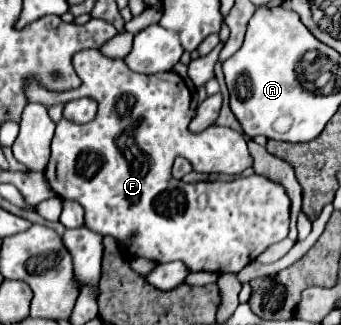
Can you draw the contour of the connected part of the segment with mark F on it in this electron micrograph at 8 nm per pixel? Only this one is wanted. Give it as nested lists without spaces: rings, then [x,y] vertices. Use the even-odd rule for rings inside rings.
[[[80,51],[72,59],[82,85],[72,91],[52,93],[30,83],[26,87],[26,97],[38,101],[46,107],[68,103],[72,99],[90,97],[98,103],[98,115],[86,125],[76,125],[70,121],[56,123],[56,133],[52,139],[52,157],[46,167],[46,179],[56,195],[64,199],[74,199],[86,209],[86,225],[100,235],[112,235],[118,243],[126,241],[136,233],[128,257],[148,257],[158,263],[182,261],[190,265],[190,271],[212,271],[212,273],[238,273],[248,263],[252,263],[262,251],[272,243],[288,237],[290,229],[290,197],[286,189],[262,175],[239,176],[236,181],[201,181],[182,183],[170,173],[176,157],[186,157],[194,171],[202,173],[232,173],[238,175],[252,165],[252,157],[246,145],[244,133],[230,127],[210,125],[200,133],[188,129],[196,111],[190,109],[190,95],[184,79],[174,71],[158,75],[142,75],[128,69],[122,59],[104,57],[100,51]]]

